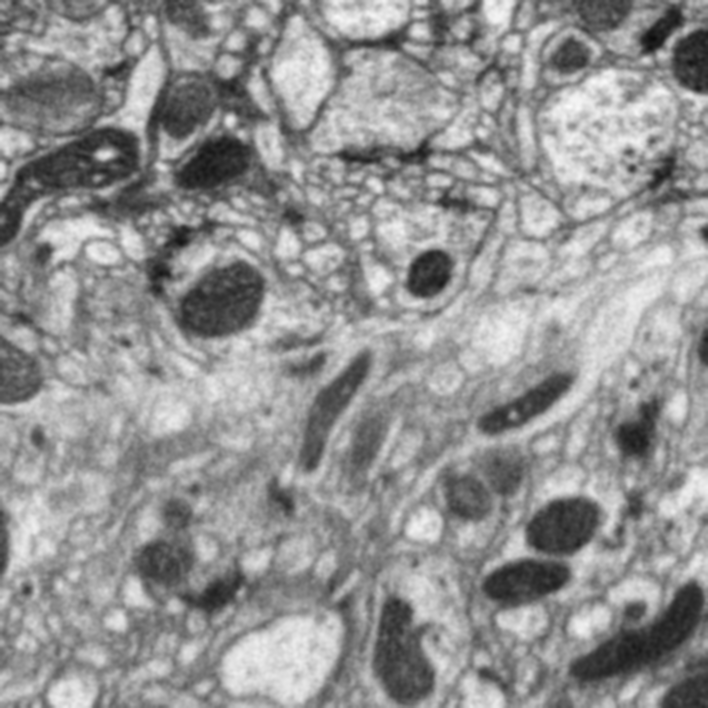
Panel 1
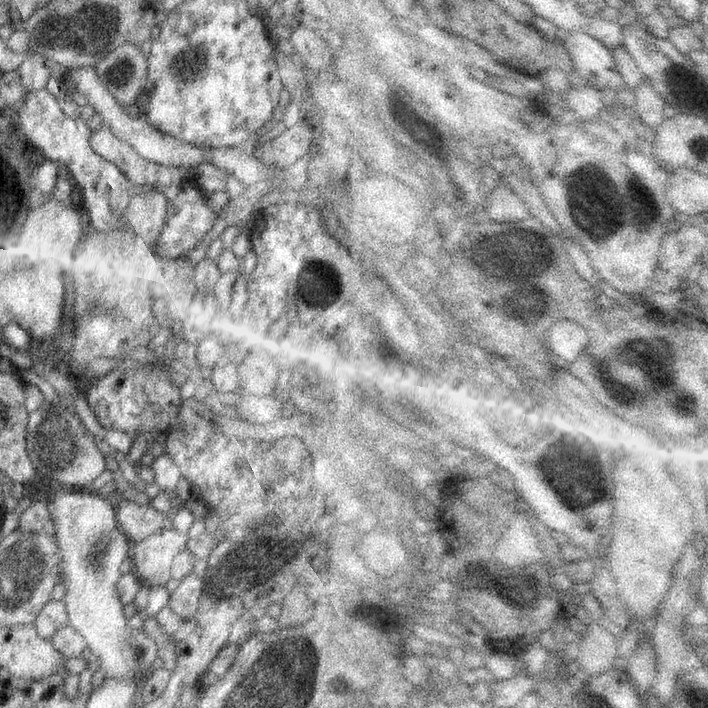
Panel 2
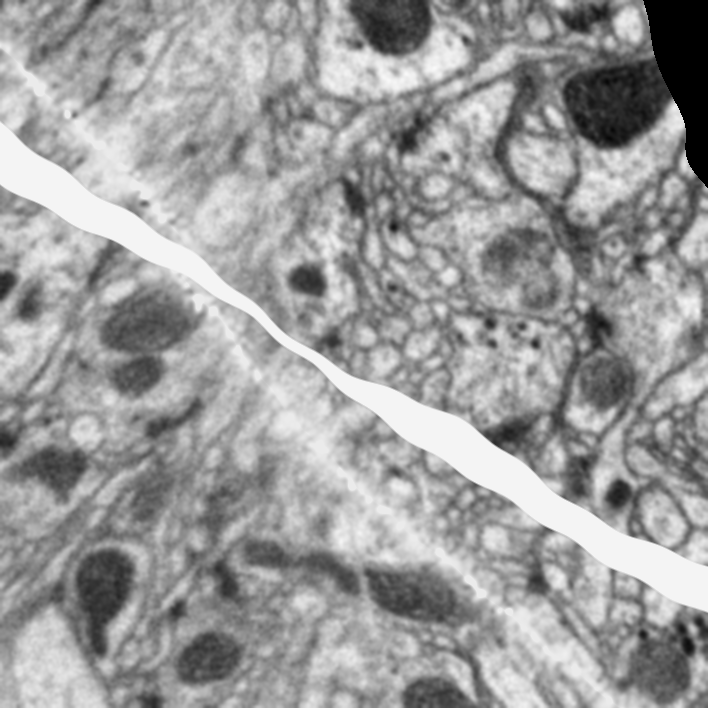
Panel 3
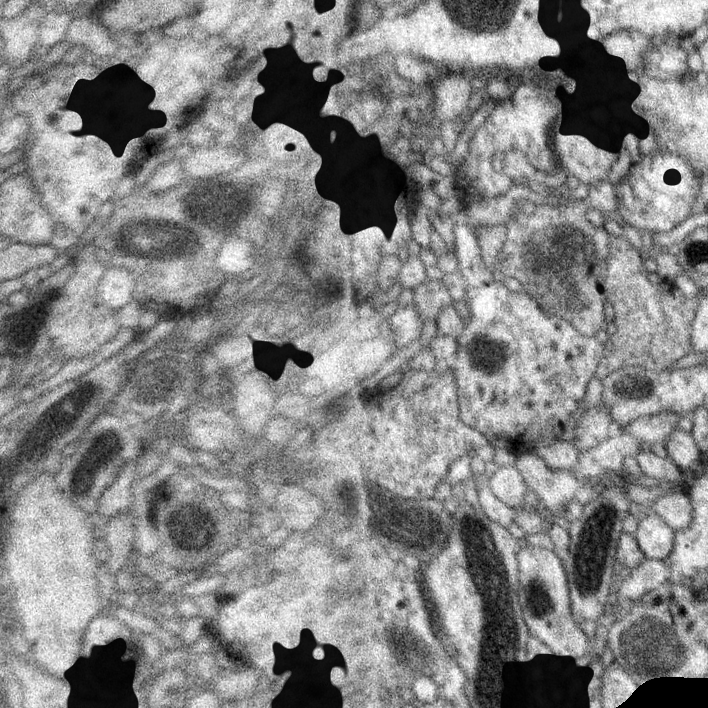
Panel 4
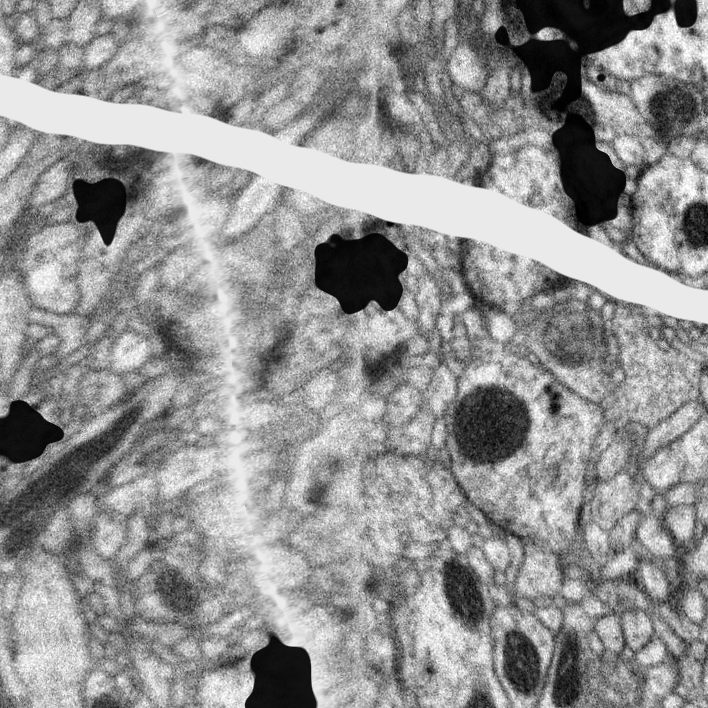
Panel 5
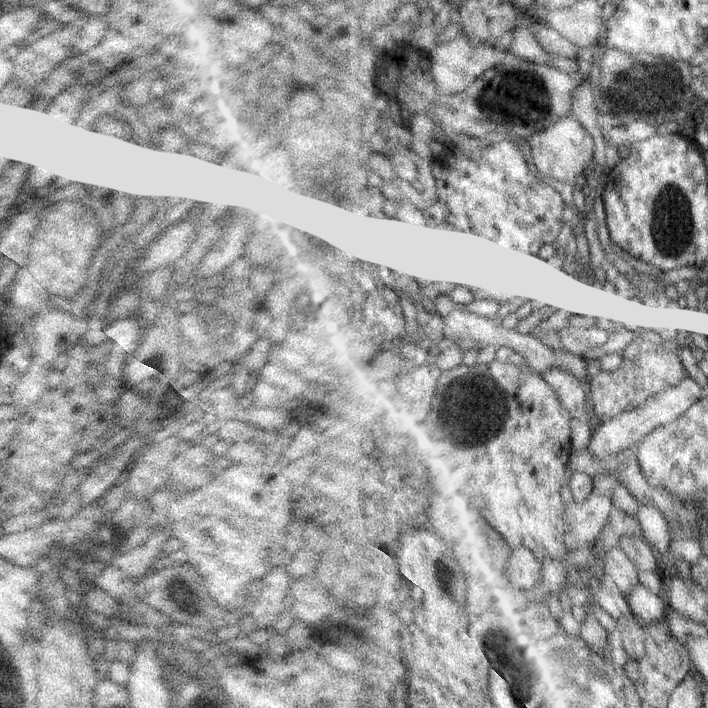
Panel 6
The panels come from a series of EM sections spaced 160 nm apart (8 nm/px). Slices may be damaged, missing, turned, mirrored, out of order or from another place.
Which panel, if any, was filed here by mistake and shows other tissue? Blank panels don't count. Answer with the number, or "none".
none

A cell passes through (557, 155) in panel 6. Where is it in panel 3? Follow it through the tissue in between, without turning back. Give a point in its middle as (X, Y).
(548, 165)

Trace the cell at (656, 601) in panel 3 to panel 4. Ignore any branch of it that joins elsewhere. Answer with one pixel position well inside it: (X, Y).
(697, 550)

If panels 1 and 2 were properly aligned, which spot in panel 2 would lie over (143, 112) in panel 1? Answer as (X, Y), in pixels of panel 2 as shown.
(54, 488)

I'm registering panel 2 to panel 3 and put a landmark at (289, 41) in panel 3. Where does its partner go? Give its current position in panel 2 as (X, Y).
(303, 68)

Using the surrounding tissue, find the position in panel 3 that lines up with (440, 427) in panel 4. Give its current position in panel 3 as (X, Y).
(408, 489)

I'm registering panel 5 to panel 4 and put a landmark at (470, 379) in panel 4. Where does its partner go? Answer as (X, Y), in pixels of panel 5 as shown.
(475, 446)

